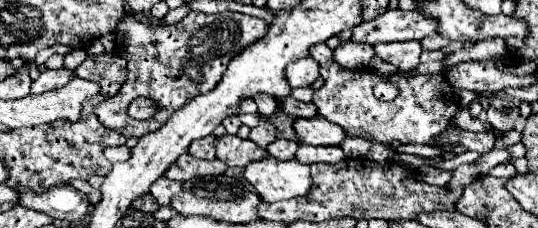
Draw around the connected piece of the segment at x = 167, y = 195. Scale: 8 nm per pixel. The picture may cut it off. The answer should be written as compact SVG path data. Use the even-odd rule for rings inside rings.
M160 177L160 181L156 181L156 185L152 185L150 195L154 197L154 201L158 205L168 205L168 199L172 199L176 193L180 193L182 183L180 181L168 181L166 177Z

